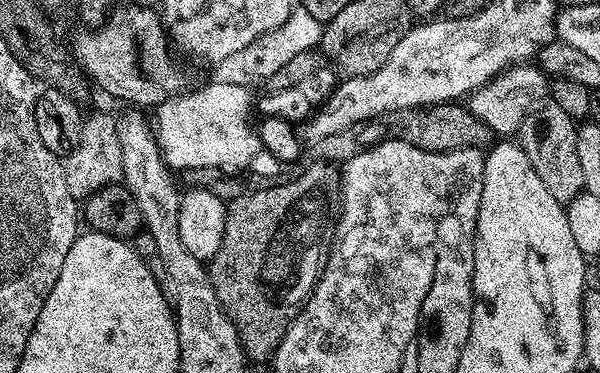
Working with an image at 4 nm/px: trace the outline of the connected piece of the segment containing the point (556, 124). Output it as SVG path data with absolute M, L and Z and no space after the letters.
M542 102L531 108L520 129L520 143L528 154L528 162L532 162L548 192L563 204L584 190L584 170L580 170L580 154L576 154L577 133L576 120L553 102Z

